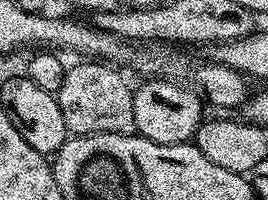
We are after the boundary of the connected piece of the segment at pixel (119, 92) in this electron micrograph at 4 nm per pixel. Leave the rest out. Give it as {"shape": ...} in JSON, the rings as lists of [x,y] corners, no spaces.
{"shape":[[[87,59],[84,65],[70,66],[67,69],[65,79],[61,83],[57,94],[61,115],[65,115],[65,127],[68,134],[80,133],[135,133],[135,120],[133,119],[133,99],[135,94],[132,86],[127,86],[127,81],[113,69],[110,64],[100,63],[95,59]]]}

